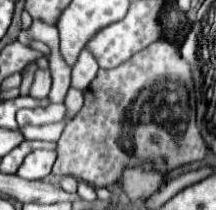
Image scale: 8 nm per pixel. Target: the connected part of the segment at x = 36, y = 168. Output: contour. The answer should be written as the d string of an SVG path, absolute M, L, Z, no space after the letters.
M35 150L25 158L21 168L17 170L17 176L25 180L43 180L51 174L51 166L55 162L55 154L49 154L49 150Z

